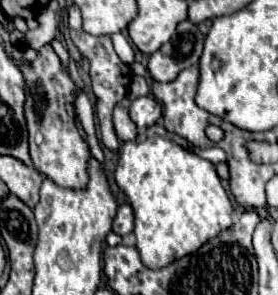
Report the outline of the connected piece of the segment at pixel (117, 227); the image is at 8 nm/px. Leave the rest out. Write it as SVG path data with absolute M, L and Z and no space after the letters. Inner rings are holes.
M129 203L119 205L117 215L115 215L115 219L113 219L113 231L115 231L117 235L121 235L121 237L133 231L133 209L131 209Z

